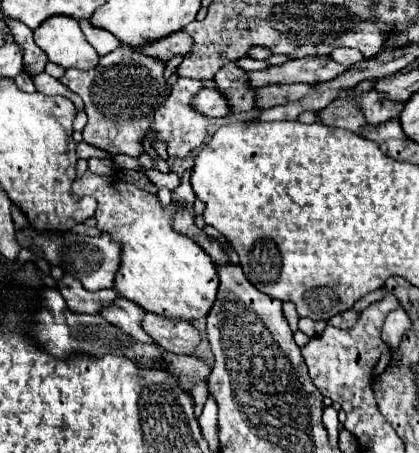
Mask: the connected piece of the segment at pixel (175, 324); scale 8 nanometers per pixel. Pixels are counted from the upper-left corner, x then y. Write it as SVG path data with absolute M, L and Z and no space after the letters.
M145 314L143 328L157 340L161 348L173 354L195 354L201 336L199 330L189 322L181 318L167 318L157 314Z

